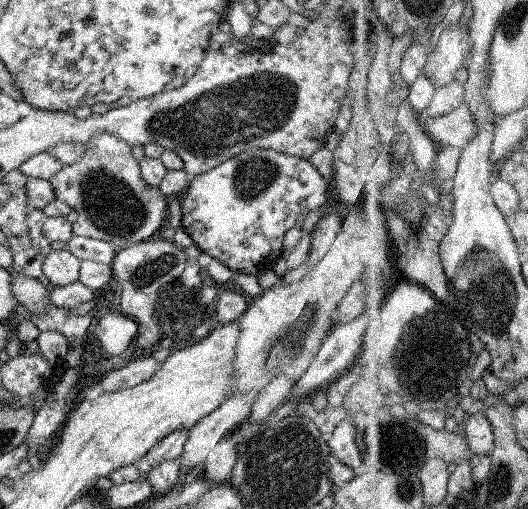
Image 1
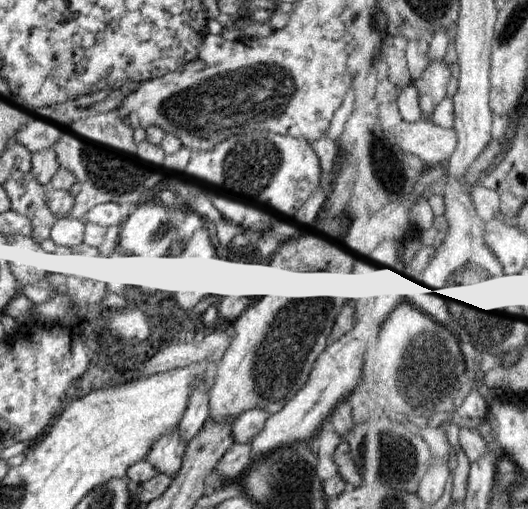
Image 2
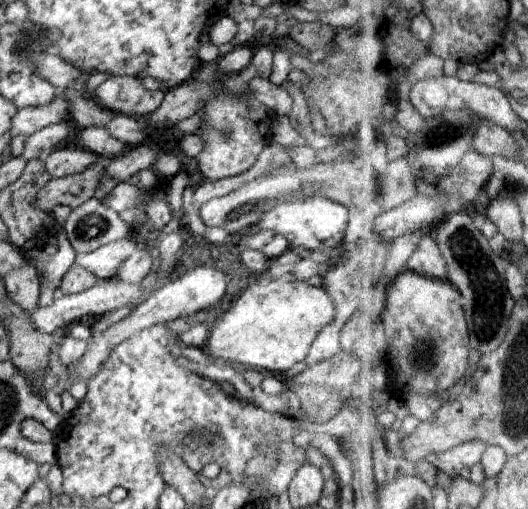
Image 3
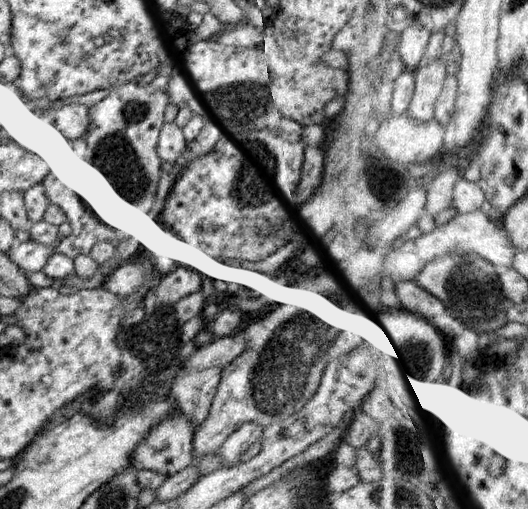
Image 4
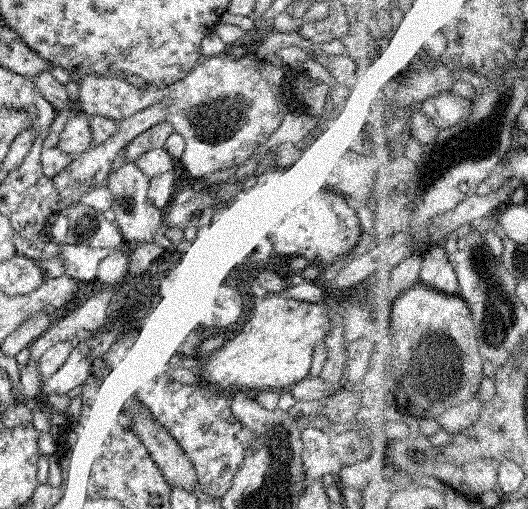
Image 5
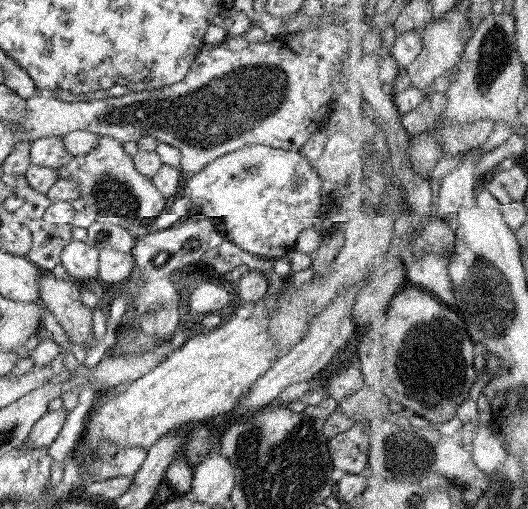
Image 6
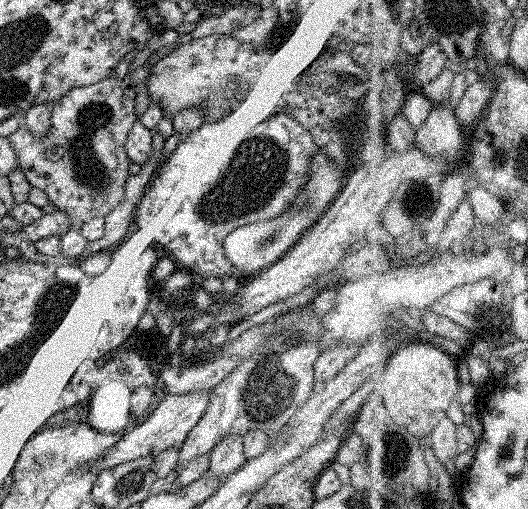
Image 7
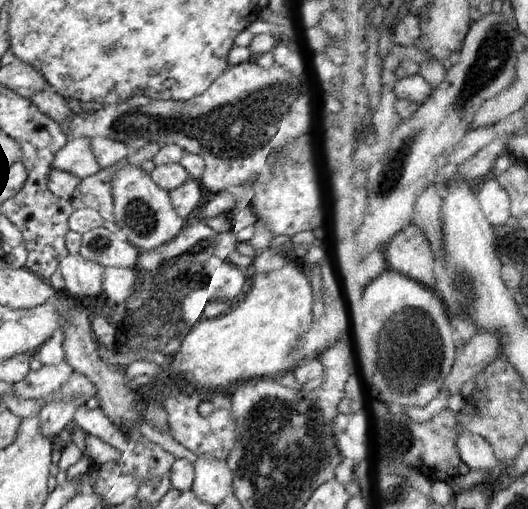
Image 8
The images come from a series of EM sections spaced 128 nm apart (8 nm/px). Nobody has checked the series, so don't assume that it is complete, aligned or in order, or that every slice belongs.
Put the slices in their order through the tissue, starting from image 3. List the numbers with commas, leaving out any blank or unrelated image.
3, 5, 8, 6, 1, 2, 4, 7

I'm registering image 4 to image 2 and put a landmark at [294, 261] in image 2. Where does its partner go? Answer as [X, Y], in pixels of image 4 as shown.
[312, 278]

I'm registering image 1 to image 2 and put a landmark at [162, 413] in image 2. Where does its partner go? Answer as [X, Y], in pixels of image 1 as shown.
[154, 418]

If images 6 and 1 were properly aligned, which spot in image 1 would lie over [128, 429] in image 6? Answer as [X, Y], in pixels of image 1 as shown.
[111, 441]

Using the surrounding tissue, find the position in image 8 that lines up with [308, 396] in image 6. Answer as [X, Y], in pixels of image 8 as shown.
[317, 382]

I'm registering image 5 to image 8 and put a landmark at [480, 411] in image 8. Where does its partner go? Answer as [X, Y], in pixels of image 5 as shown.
[509, 434]

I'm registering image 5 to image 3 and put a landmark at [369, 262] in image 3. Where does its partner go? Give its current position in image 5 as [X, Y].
[385, 273]

